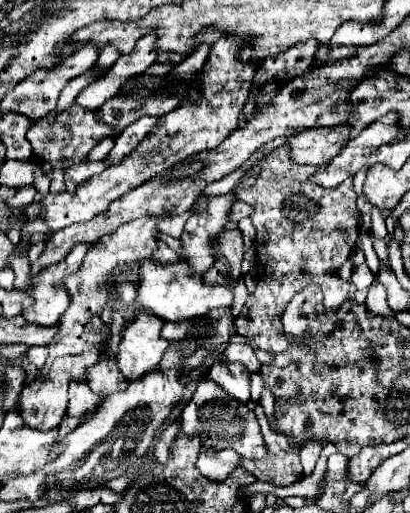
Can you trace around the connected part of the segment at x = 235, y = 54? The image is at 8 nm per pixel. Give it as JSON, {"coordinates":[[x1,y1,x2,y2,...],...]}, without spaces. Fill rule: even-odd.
{"coordinates":[[223,36,211,46,211,54,207,64,203,66,203,102,197,102,191,106,191,102,181,102,173,112,159,118,155,130,151,132,149,140,145,140,137,150,133,150,131,156,121,160,117,166,109,166,105,172,93,176,85,184,81,184,71,196,69,192,63,194,47,194,41,200,41,214,45,216,49,230,61,230,71,224,87,222,93,216,107,210,107,206,123,196,125,192,141,186,153,176,165,174,169,168,173,168,177,162,199,154,203,150,215,148,235,126,239,126,239,112,249,98,249,88,253,82,253,76,259,68,257,60,241,60,241,48,245,48,249,42,243,38],[149,152,149,154,147,154]]}

